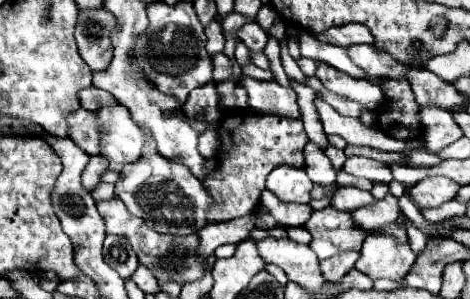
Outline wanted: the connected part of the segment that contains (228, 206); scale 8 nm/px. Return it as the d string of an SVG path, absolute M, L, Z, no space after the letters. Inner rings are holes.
M249 108L245 112L223 116L217 132L221 140L221 148L217 154L217 168L211 172L211 178L203 182L205 190L213 198L213 204L207 210L209 224L227 222L255 212L255 208L259 206L261 192L265 190L265 178L273 168L281 164L295 168L305 166L303 150L309 140L303 130L301 116L279 118L277 114L255 114L255 110Z

